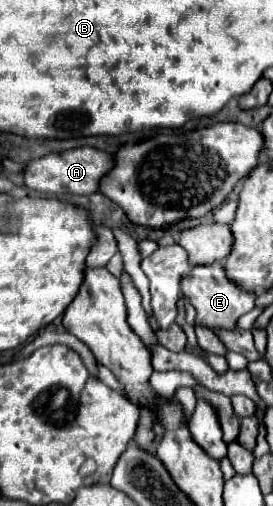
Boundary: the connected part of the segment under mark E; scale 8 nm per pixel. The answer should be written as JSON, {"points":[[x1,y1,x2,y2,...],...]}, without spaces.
{"points":[[219,261,211,265,195,265,189,273,181,279,181,293,189,299,189,303,197,311,197,325,201,327,235,327,235,319,245,315,255,307,255,295,243,293,235,287,227,277,225,269]]}

